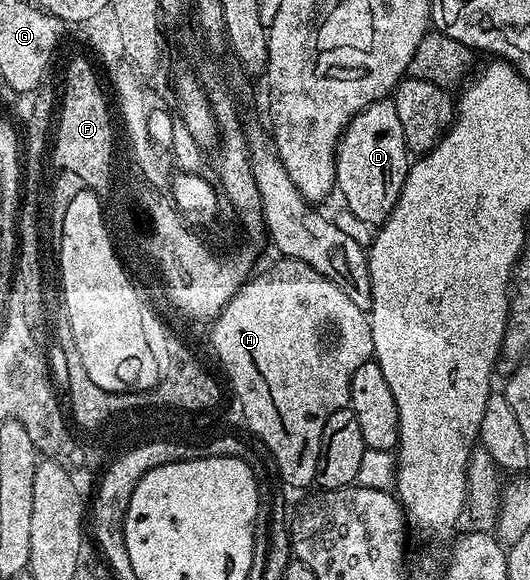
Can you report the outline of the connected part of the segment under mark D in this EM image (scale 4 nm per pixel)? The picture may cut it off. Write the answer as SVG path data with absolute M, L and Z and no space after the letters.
M392 99L376 100L371 102L345 129L345 134L337 146L337 183L336 191L341 192L345 199L344 207L357 218L370 226L380 226L395 210L395 202L403 190L403 182L409 173L411 163L411 153L405 144L405 135L403 134L403 122L399 122L399 110L395 107Z

